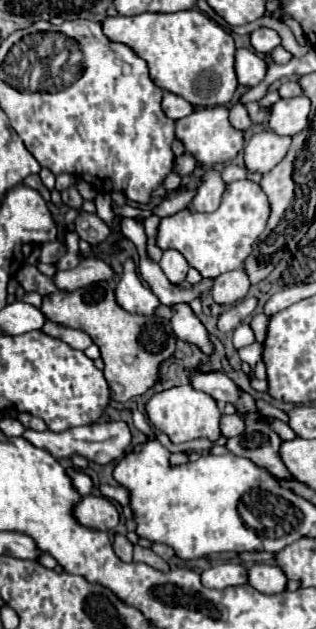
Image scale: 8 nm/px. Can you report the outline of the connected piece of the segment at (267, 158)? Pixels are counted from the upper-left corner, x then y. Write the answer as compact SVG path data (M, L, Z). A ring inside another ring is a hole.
M260 131L250 137L244 147L244 163L250 173L268 173L274 169L290 149L290 137L274 131Z

